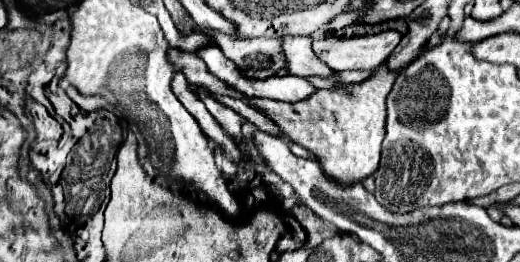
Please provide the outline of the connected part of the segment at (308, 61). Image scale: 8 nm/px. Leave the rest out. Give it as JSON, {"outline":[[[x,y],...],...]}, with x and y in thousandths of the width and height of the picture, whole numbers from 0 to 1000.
{"outline":[[[550,141],[546,202],[554,218],[554,271],[573,294],[623,294],[642,302],[646,271],[631,263],[631,248],[615,240],[612,210],[600,195],[596,141]]]}

